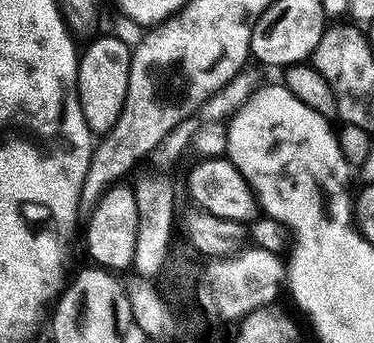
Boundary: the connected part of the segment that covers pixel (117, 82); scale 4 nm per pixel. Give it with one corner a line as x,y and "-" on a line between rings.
103,35
87,48
82,48
77,69
77,93
85,125
89,125
92,136
103,137
117,125
121,109
125,105
125,93
129,89
129,69
132,48
123,39

